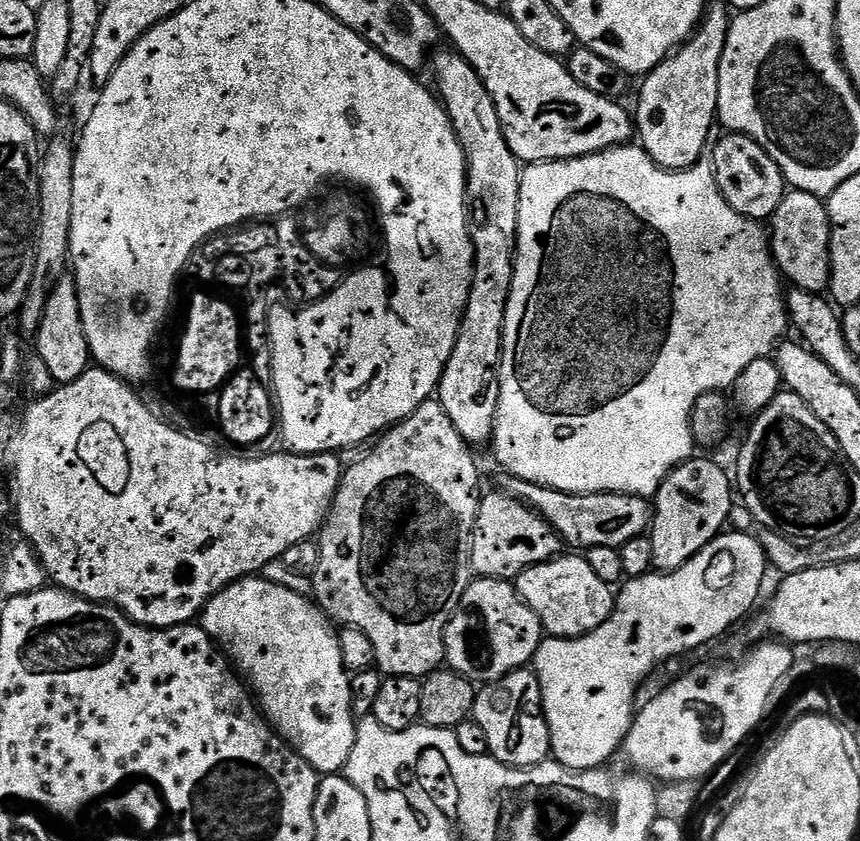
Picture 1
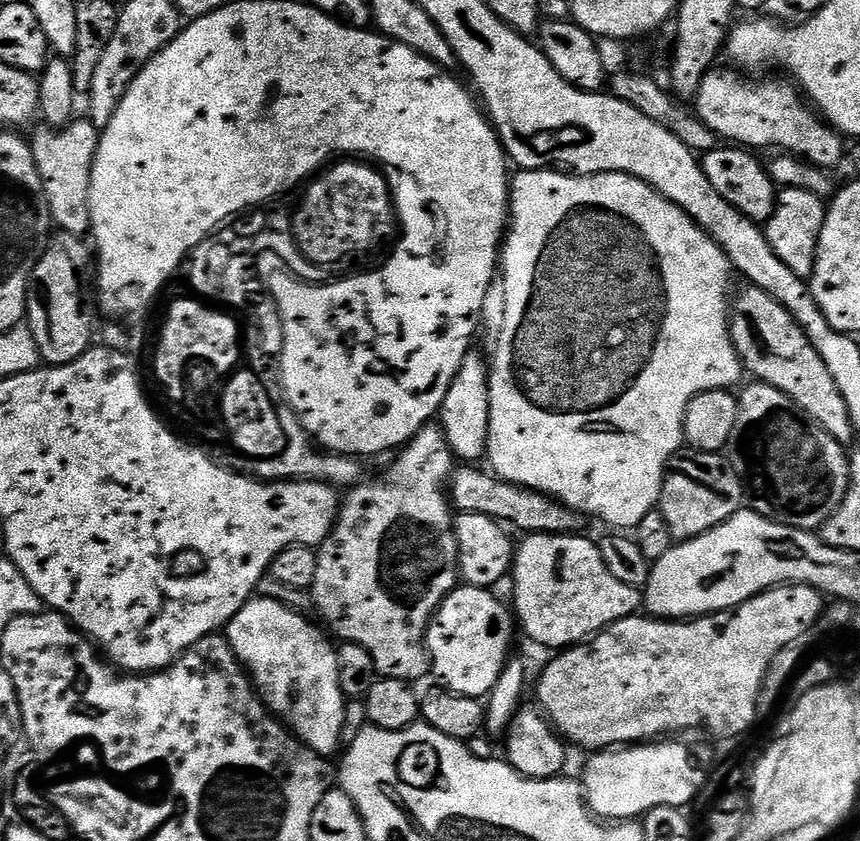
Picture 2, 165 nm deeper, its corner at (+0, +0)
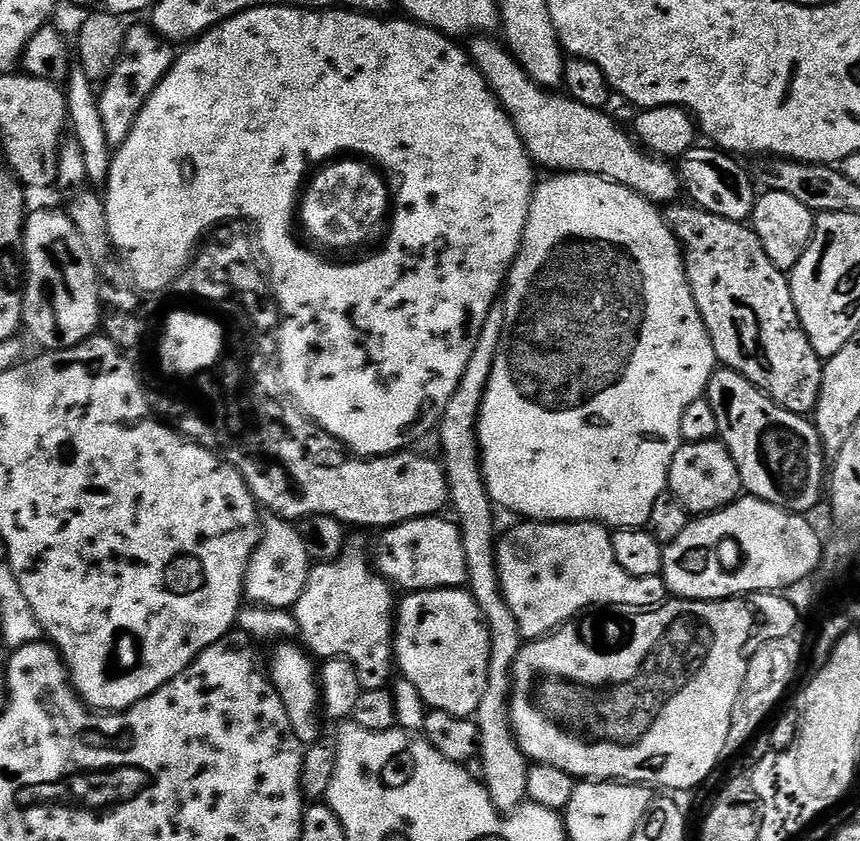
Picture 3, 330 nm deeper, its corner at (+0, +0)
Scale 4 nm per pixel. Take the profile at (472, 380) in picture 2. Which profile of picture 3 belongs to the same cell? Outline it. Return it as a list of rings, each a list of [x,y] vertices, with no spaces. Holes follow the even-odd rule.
[[[493,306],[490,314],[486,314],[486,322],[482,322],[482,330],[474,346],[474,354],[470,354],[470,362],[466,362],[466,374],[462,374],[462,382],[458,382],[458,390],[450,394],[450,402],[446,402],[446,410],[438,425],[440,448],[444,451],[442,467],[448,483],[448,498],[451,507],[453,509],[456,507],[454,520],[460,526],[462,546],[466,550],[466,570],[468,571],[466,588],[472,593],[478,610],[484,616],[484,624],[488,628],[490,670],[486,678],[486,690],[482,694],[482,702],[478,702],[474,719],[480,735],[478,759],[482,766],[482,783],[487,788],[496,811],[501,814],[516,811],[528,800],[530,767],[528,757],[518,746],[516,735],[512,733],[512,719],[508,713],[508,698],[512,694],[512,663],[520,653],[522,637],[516,619],[500,589],[500,579],[496,569],[498,531],[496,532],[495,514],[497,513],[494,511],[494,505],[484,481],[484,470],[480,467],[478,435],[480,407],[488,389],[490,374],[494,370],[505,322],[506,314],[503,307]]]

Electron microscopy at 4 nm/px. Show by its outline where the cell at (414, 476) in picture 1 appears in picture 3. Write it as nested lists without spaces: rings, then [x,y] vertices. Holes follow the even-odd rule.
[[[352,546],[345,547],[337,560],[313,563],[306,590],[294,609],[299,643],[321,661],[349,660],[358,670],[363,690],[388,688],[394,676],[394,609],[398,600],[392,597],[393,585],[373,568],[369,553],[367,556]]]

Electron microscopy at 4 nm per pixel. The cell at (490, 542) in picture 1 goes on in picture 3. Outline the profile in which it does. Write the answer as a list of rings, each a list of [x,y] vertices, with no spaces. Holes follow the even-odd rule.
[[[443,515],[423,516],[381,531],[376,556],[374,552],[375,571],[397,589],[405,588],[403,591],[408,594],[467,585],[466,550],[462,546],[460,526],[444,519]]]

